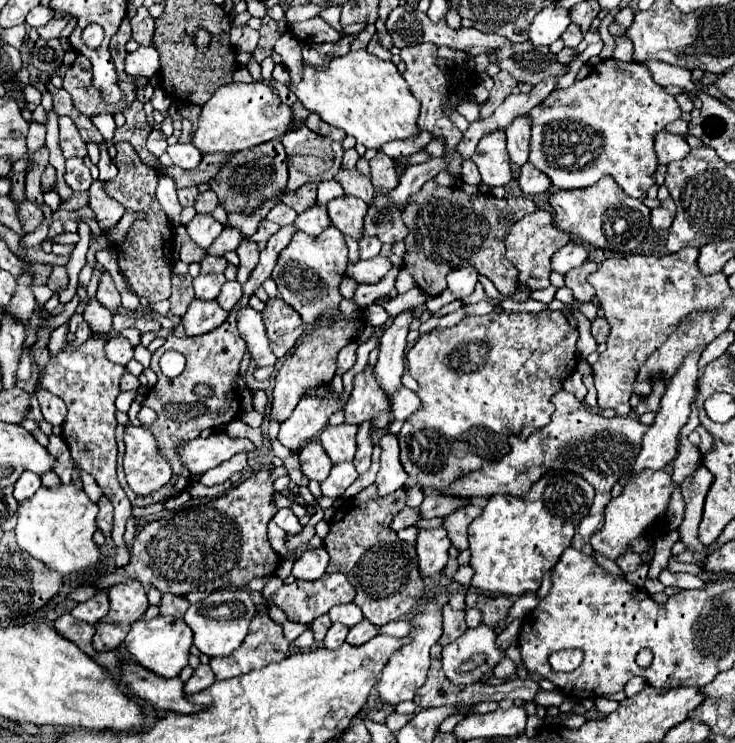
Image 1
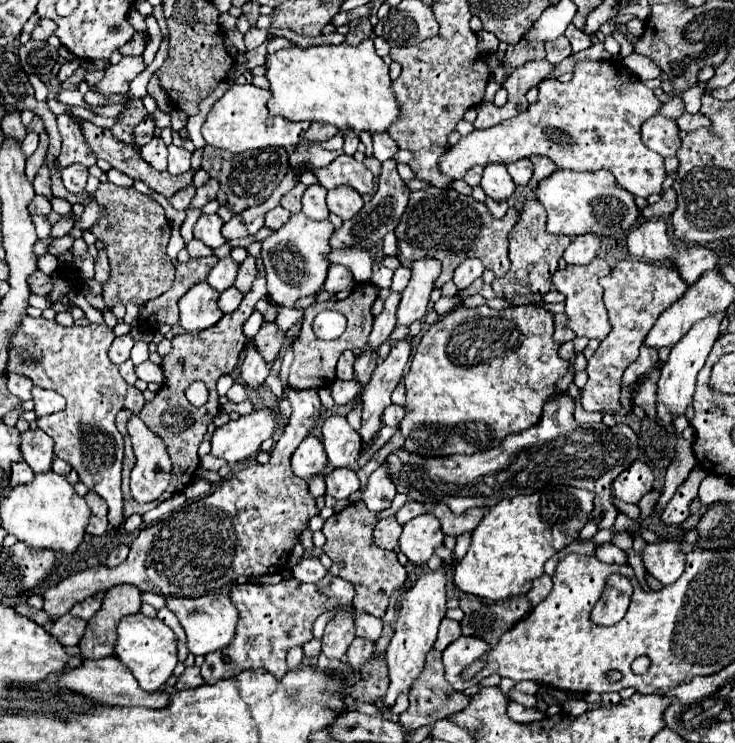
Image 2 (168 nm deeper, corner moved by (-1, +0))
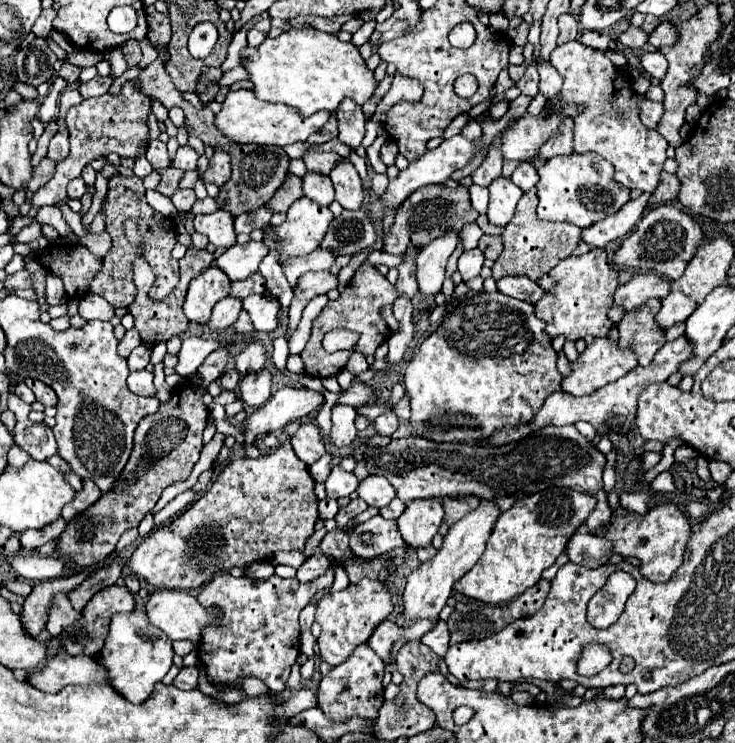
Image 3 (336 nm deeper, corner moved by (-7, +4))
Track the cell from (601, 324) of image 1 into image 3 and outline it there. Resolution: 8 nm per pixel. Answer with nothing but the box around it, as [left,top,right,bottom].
[534,248,618,342]

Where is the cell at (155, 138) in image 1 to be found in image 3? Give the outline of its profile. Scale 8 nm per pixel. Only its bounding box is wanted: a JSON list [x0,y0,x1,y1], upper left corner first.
[146,140,170,170]

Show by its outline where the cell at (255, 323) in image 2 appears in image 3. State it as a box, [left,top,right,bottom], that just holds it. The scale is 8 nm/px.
[232,312,252,334]

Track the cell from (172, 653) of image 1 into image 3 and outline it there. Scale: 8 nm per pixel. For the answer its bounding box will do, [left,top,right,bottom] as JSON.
[98,608,174,704]

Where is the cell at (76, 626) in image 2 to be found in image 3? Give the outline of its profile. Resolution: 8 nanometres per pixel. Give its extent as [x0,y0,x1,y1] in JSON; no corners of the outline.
[46,594,80,636]

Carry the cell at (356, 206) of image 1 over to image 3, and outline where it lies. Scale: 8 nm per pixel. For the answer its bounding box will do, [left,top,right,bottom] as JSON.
[330,158,364,210]

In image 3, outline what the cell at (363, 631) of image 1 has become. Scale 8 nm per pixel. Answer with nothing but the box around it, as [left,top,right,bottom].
[318,644,384,722]

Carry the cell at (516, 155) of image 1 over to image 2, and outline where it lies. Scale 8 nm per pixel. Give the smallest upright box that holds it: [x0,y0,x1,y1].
[508,158,532,186]

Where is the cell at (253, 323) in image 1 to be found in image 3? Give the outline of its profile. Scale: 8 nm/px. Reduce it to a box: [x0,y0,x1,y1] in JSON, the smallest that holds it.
[240,368,272,408]

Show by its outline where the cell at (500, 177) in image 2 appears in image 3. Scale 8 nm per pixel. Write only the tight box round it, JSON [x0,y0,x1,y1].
[488,178,522,226]

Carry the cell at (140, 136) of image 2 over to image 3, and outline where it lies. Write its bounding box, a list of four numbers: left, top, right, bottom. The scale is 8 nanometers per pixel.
[32,80,150,208]

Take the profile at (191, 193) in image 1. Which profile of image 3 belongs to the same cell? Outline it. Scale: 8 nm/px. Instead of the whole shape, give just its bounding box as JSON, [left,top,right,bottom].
[170,188,196,212]

